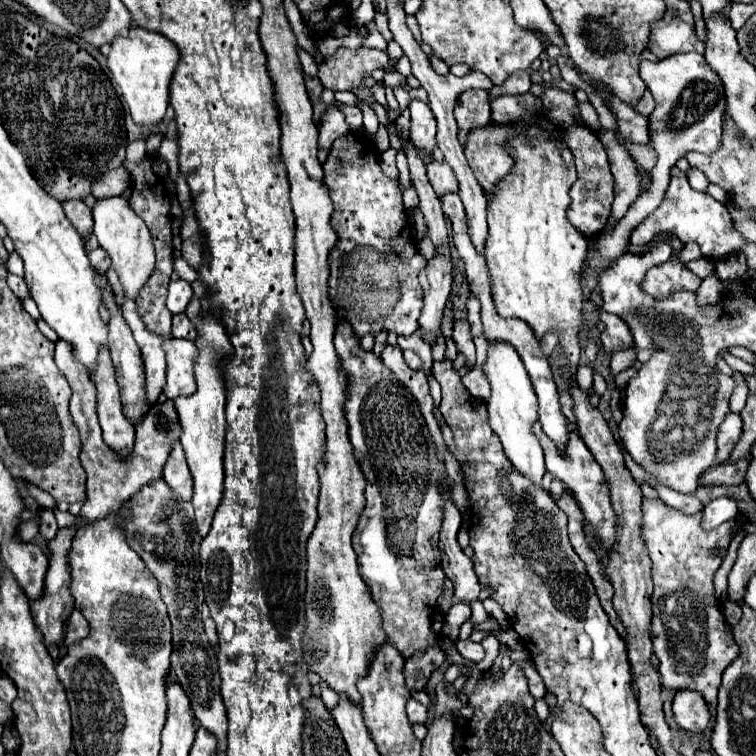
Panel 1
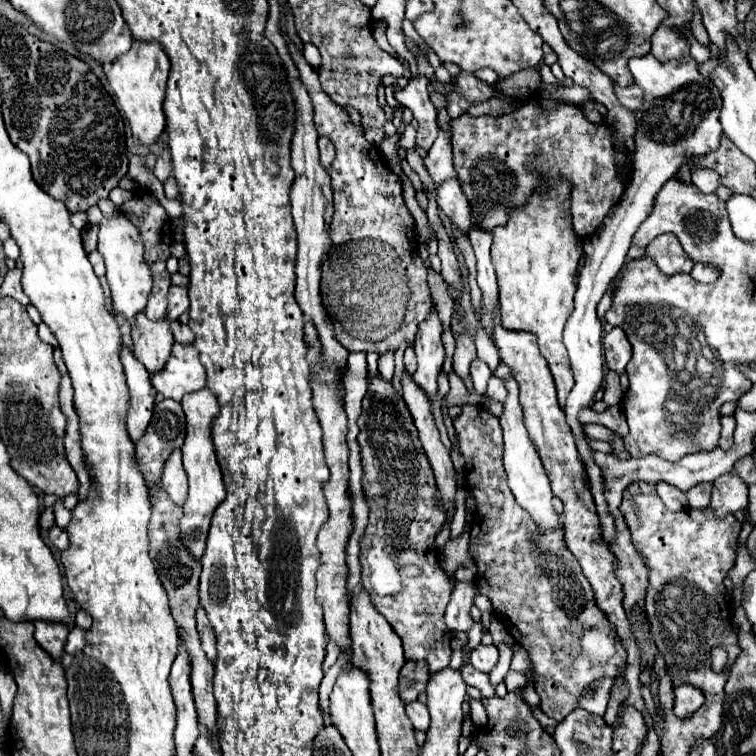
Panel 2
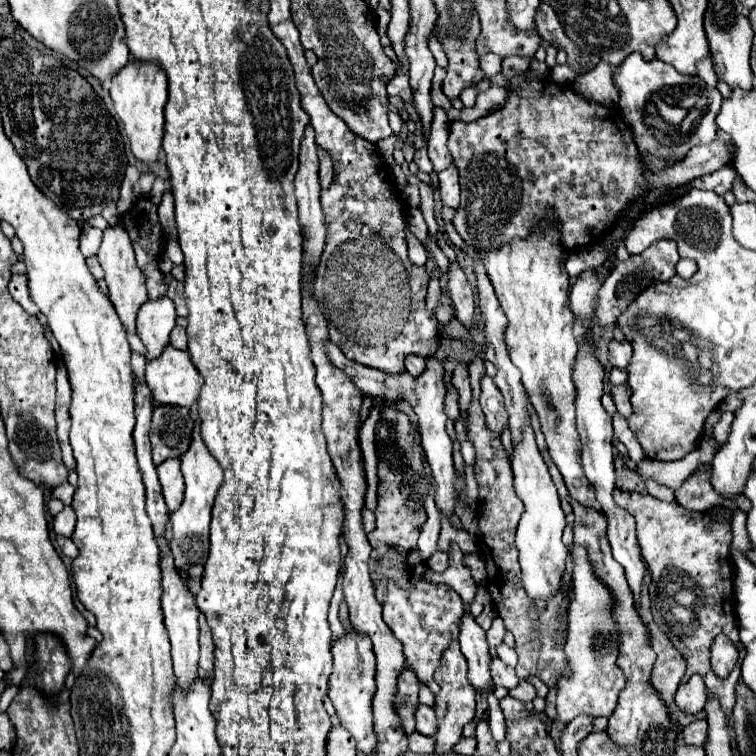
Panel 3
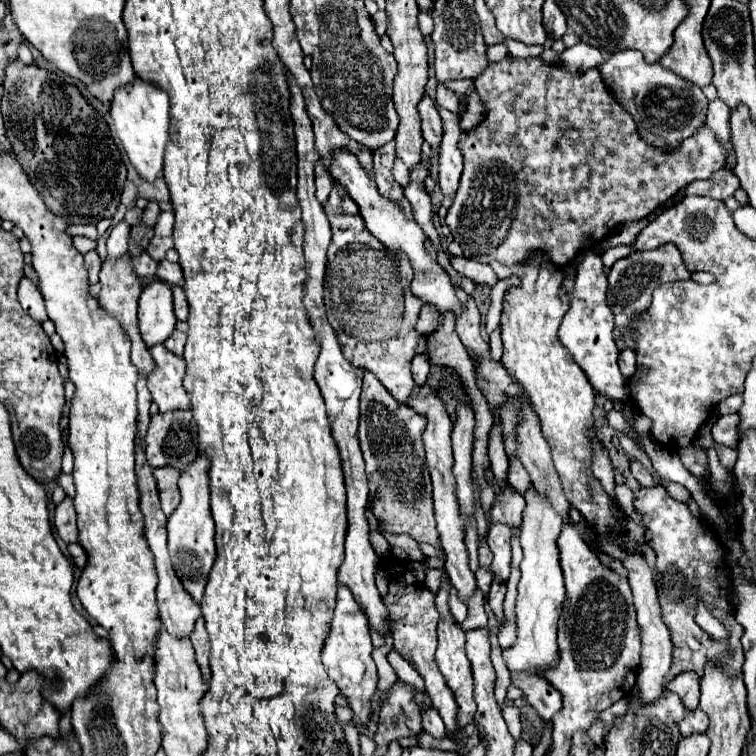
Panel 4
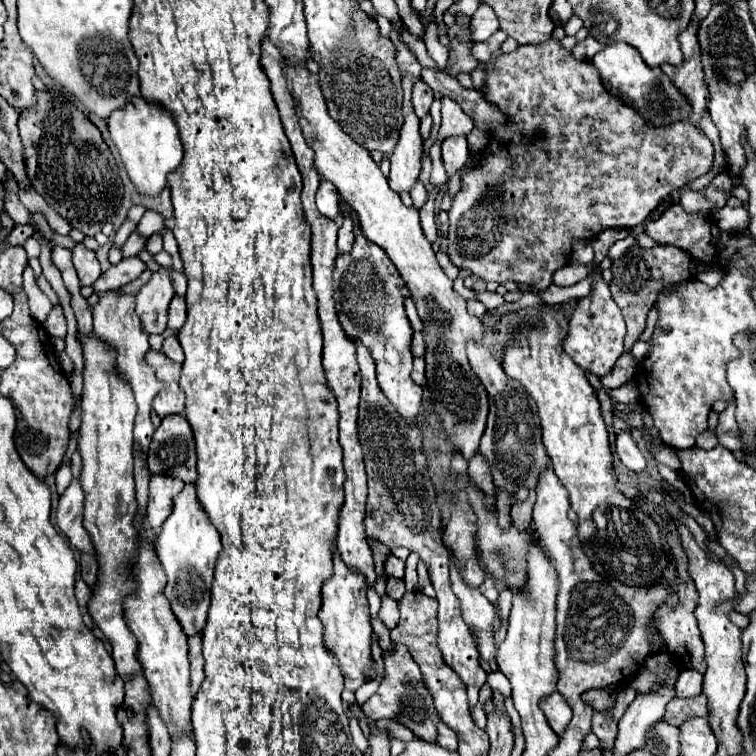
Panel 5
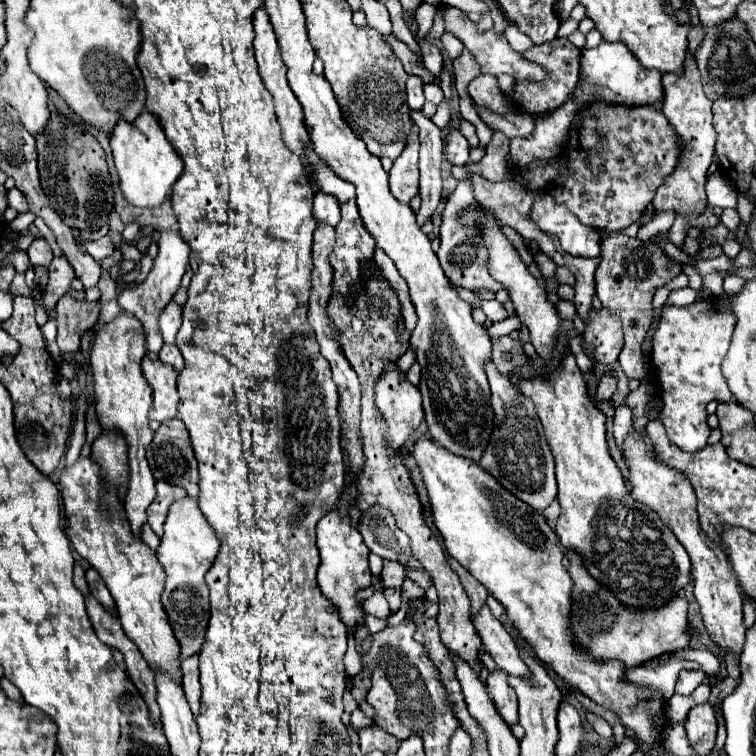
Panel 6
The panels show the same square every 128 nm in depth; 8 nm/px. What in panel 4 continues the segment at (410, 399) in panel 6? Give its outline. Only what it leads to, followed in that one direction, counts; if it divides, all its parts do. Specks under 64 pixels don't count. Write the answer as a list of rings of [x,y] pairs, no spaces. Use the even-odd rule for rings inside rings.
[[[336,180],[324,204],[324,212],[332,226],[332,244],[328,246],[328,260],[324,274],[324,306],[328,322],[336,332],[344,358],[356,368],[366,368],[368,372],[372,372],[398,402],[406,402],[414,388],[410,362],[418,352],[426,352],[426,336],[416,330],[418,314],[424,302],[420,302],[420,298],[414,296],[410,290],[412,266],[408,264],[406,256],[400,250],[386,248],[380,240],[376,240],[368,232],[358,206],[342,188],[342,184]]]

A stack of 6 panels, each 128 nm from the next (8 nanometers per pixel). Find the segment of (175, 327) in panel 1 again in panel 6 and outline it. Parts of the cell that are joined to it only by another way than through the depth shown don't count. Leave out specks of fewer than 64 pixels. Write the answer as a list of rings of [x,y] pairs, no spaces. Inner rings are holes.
[[[164,344],[162,350],[160,350],[160,360],[172,364],[176,370],[182,370],[184,368],[184,360],[182,360],[182,354],[176,348],[176,344]]]

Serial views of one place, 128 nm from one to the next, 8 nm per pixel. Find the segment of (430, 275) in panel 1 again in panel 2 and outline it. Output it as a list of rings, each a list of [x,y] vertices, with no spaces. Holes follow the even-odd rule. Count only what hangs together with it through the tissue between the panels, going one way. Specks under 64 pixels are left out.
[[[432,310],[428,318],[418,326],[418,334],[414,340],[414,350],[418,354],[418,370],[414,380],[426,394],[432,398],[438,392],[438,374],[444,362],[444,344],[442,344],[442,322],[438,312]]]

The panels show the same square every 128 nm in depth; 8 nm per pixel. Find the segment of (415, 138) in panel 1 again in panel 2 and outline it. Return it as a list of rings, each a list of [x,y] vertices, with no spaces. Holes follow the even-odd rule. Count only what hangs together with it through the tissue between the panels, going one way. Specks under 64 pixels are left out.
[[[416,76],[408,82],[408,86],[400,92],[396,92],[396,100],[410,108],[414,118],[418,120],[418,136],[416,144],[424,150],[430,150],[438,136],[438,124],[436,124],[436,108],[428,98],[428,80],[424,76]]]

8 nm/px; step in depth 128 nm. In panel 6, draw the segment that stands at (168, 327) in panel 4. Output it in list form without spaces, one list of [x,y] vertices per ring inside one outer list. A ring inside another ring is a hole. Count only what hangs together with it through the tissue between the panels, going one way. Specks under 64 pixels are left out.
[[[164,230],[160,232],[160,238],[158,238],[158,244],[160,244],[160,252],[158,256],[154,258],[154,266],[148,274],[148,278],[138,284],[136,288],[130,288],[130,290],[124,290],[120,296],[118,296],[118,304],[122,306],[124,312],[130,312],[134,316],[138,316],[138,320],[144,324],[144,330],[146,330],[146,340],[148,340],[148,350],[150,352],[160,352],[164,340],[160,336],[160,330],[158,330],[158,316],[160,312],[166,308],[166,304],[172,300],[172,296],[176,294],[176,290],[180,288],[180,280],[184,276],[184,270],[188,266],[188,254],[190,254],[190,248],[188,244],[180,238],[180,234],[176,234],[174,230]]]

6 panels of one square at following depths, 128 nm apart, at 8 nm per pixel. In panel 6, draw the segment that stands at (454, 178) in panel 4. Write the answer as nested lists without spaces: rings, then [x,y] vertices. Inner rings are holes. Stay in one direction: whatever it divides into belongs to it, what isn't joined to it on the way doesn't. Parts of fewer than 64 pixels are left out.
[[[452,128],[446,136],[446,158],[450,164],[466,164],[468,162],[468,152],[470,152],[470,146],[466,142],[466,138],[456,130]]]

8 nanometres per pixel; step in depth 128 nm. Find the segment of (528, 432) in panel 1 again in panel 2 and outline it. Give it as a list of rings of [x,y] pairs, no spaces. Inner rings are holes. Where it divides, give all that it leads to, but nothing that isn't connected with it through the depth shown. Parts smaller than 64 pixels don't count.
[[[510,376],[510,380],[504,380],[508,396],[502,404],[502,416],[500,416],[500,428],[504,434],[504,468],[508,474],[508,486],[514,494],[514,498],[518,500],[518,504],[532,516],[532,520],[542,528],[542,530],[552,530],[556,526],[562,524],[560,514],[552,508],[552,490],[550,490],[550,480],[544,472],[542,460],[538,456],[538,450],[534,446],[534,442],[528,436],[528,430],[524,426],[524,416],[522,416],[522,404],[518,398],[518,382],[514,380],[514,376]]]

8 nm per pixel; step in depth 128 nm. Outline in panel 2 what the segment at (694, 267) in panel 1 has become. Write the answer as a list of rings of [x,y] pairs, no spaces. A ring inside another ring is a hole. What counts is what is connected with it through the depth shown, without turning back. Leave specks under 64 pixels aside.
[[[672,234],[656,236],[646,248],[646,256],[654,258],[656,266],[664,274],[678,274],[678,272],[690,274],[690,270],[694,266],[694,262],[684,254],[680,242]]]

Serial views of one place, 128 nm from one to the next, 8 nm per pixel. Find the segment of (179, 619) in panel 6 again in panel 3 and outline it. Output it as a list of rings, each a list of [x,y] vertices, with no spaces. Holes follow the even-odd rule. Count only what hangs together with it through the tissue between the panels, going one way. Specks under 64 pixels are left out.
[[[196,402],[190,408],[190,416],[196,424],[194,424],[190,448],[182,456],[182,474],[184,474],[184,482],[186,482],[186,496],[184,496],[182,506],[170,516],[172,530],[174,530],[174,538],[172,538],[170,546],[172,546],[174,562],[180,568],[186,568],[188,574],[190,574],[190,588],[200,588],[200,576],[204,572],[202,568],[204,568],[204,562],[208,558],[208,546],[210,546],[210,542],[208,542],[210,512],[212,512],[212,506],[214,506],[216,492],[224,482],[224,476],[222,476],[220,464],[208,452],[208,448],[206,448],[206,444],[200,436],[200,418],[198,418],[198,404]]]

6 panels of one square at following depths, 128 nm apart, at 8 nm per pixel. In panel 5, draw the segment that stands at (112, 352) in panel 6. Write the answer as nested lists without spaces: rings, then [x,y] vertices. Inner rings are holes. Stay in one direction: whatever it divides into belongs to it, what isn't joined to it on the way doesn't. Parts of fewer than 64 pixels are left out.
[[[106,290],[98,294],[98,302],[94,306],[94,332],[110,342],[118,350],[118,372],[132,384],[136,404],[138,404],[138,414],[136,414],[136,428],[134,428],[134,440],[148,450],[148,444],[154,434],[154,426],[150,422],[150,410],[152,410],[152,400],[156,396],[156,390],[160,390],[160,382],[154,376],[154,368],[146,364],[144,354],[150,350],[148,336],[140,328],[140,320],[134,312],[136,298],[132,294],[122,294],[120,290]]]

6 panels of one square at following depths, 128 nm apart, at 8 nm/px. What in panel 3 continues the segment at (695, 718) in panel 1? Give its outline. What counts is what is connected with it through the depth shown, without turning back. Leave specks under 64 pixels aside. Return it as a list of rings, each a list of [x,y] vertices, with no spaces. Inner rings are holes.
[[[692,676],[686,684],[680,684],[674,694],[674,702],[682,712],[688,714],[700,712],[706,704],[706,690],[702,676]]]

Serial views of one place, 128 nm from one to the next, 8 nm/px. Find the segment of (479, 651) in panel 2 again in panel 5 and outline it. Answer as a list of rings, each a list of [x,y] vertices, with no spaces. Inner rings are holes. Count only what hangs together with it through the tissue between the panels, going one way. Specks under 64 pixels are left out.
[[[552,692],[550,696],[546,696],[544,700],[540,700],[540,708],[548,718],[550,728],[554,728],[556,734],[564,732],[564,728],[568,726],[570,718],[572,718],[572,710],[566,704],[564,696],[560,692]]]

